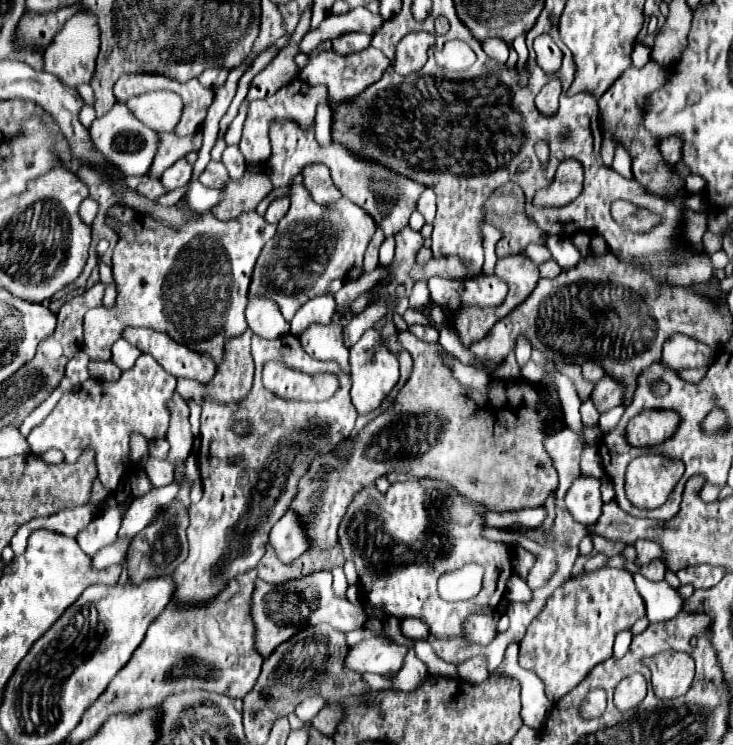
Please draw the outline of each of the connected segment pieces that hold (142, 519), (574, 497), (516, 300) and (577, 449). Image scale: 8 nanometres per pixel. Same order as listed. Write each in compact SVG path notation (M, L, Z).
M172 482L164 488L152 488L150 492L146 492L140 498L134 498L134 502L130 504L122 526L120 526L120 536L136 536L140 530L144 530L156 516L156 510L160 510L162 506L166 506L168 502L172 502L178 494L178 486Z
M582 476L576 478L566 494L566 506L576 522L584 526L592 526L594 522L598 522L602 514L600 482Z
M520 254L500 258L496 262L496 276L504 278L510 288L504 304L496 310L496 312L500 312L500 316L508 314L512 308L522 304L532 294L532 290L538 284L538 278L540 278L538 266Z
M564 428L560 434L554 434L550 438L546 438L546 450L548 454L554 458L558 476L560 476L560 486L556 490L554 496L554 504L562 510L566 510L564 506L564 494L570 488L572 480L580 474L580 456L582 456L582 448L584 444L598 444L600 442L600 428L582 428L582 432L574 432L572 428Z

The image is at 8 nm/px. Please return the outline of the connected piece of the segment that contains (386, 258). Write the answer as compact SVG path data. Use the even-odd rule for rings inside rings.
M387 237L379 250L379 262L381 266L388 265L394 256L395 240L394 237Z

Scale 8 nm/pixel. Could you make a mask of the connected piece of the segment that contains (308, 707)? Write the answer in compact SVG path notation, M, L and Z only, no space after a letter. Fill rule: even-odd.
M310 696L310 698L306 698L306 700L296 708L296 716L298 716L302 722L310 722L310 720L320 712L322 706L326 706L326 704L324 704L324 698L320 698L320 696Z

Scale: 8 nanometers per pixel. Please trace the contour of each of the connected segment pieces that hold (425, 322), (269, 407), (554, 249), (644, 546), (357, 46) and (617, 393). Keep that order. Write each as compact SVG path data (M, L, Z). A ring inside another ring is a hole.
M406 310L406 314L404 314L404 320L406 320L406 324L422 324L422 326L434 326L426 316L422 316L420 312L416 312L416 310Z
M288 334L276 340L252 336L252 358L256 364L254 384L242 402L220 404L202 400L198 470L204 498L190 506L190 554L172 576L176 582L174 600L182 604L200 604L216 596L230 578L256 568L266 552L272 526L290 508L298 482L306 474L306 466L310 466L314 454L330 454L338 442L350 436L356 422L356 410L350 402L350 376L336 362L326 362L326 370L344 374L344 382L326 402L284 400L262 386L264 362L272 358L282 362L284 358L310 358L294 336ZM238 420L252 424L248 436L238 436L230 430L230 424ZM234 454L242 454L242 462L230 466L228 458Z
M548 236L546 246L562 270L576 266L580 260L580 252L568 236Z
M638 540L632 544L636 548L636 566L644 566L648 562L652 562L654 558L658 558L662 552L660 552L660 546L650 542L650 540Z
M346 32L346 34L340 34L338 38L334 38L332 44L338 54L352 54L352 52L360 52L360 50L368 48L370 36L364 32Z
M608 374L596 384L594 392L592 392L592 400L596 404L596 408L600 412L606 412L618 404L622 404L622 386L618 386L618 382L614 382L614 378L610 378Z

